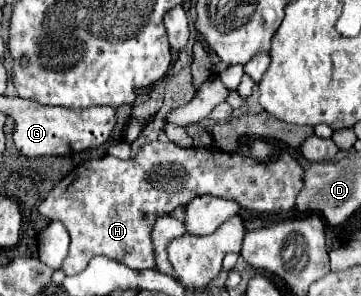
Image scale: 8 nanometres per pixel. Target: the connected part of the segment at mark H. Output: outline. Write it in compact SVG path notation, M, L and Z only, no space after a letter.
M151 141L145 143L133 159L121 161L110 155L91 159L79 165L75 171L71 171L63 181L59 181L49 195L41 203L41 215L53 221L61 221L71 237L69 255L63 263L65 275L77 275L87 267L87 263L95 255L105 255L109 259L115 259L119 263L125 263L133 271L143 269L157 269L155 263L155 251L151 241L151 227L159 215L171 215L177 207L185 207L191 199L199 195L217 195L217 197L229 197L241 203L245 209L253 211L269 211L269 213L281 213L295 207L295 197L303 187L303 167L285 151L275 153L275 159L269 159L269 163L259 163L251 159L247 153L225 153L225 151L213 151L209 147L179 147L171 141Z

